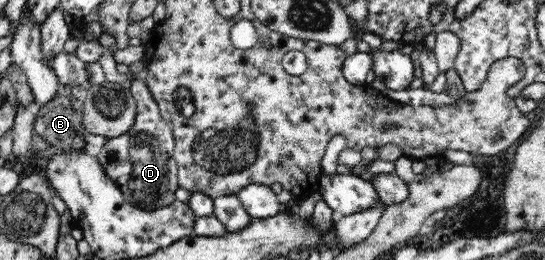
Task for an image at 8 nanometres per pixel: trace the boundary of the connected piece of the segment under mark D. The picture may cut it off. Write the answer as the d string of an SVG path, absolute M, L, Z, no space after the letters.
M108 47L98 59L105 74L105 80L113 83L130 82L129 90L137 103L136 121L123 136L109 138L97 155L100 166L106 175L118 186L124 199L134 207L154 211L166 207L174 201L174 191L179 187L177 181L177 163L173 159L173 133L163 120L159 105L145 79L138 79L128 71L119 73L115 66L113 47Z

